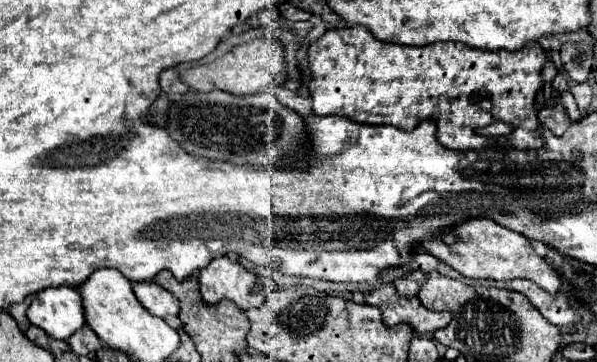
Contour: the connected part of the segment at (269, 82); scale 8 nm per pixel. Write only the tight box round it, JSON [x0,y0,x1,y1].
[181,39,287,97]

